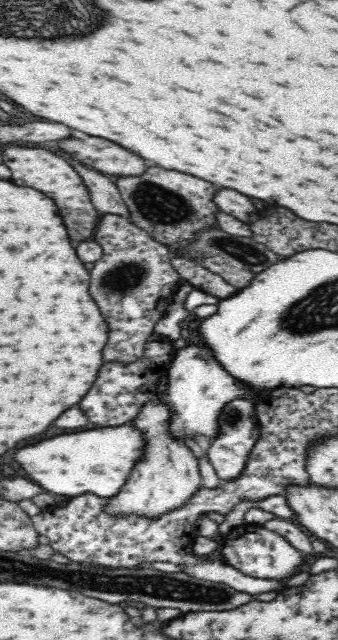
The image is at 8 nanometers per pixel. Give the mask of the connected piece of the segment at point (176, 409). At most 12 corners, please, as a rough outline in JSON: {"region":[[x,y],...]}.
{"region":[[210,348],[176,351],[167,389],[170,437],[215,439],[219,414],[254,398]]}

